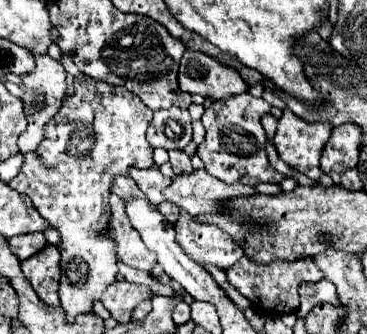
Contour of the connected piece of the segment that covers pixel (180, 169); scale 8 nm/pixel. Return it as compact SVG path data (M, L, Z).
M169 151L169 161L173 165L173 171L175 175L181 175L181 173L191 173L193 167L191 167L191 159L183 153L183 151Z

